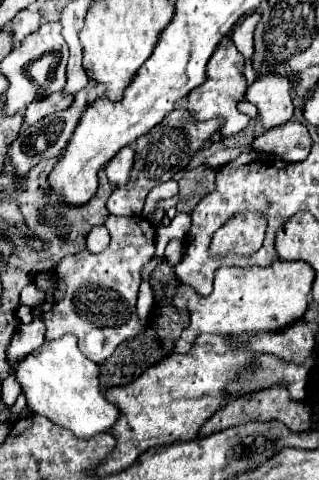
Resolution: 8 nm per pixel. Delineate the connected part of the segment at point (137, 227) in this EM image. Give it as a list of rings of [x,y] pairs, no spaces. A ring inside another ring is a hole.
[[[110,215],[104,223],[110,231],[110,245],[102,253],[80,251],[66,255],[52,269],[52,275],[66,285],[64,299],[60,299],[50,313],[44,315],[46,339],[58,339],[66,333],[78,337],[84,355],[94,363],[108,359],[114,349],[136,335],[140,335],[146,325],[140,323],[136,313],[136,299],[140,287],[140,269],[154,255],[156,229],[144,217],[116,217]],[[102,287],[102,289],[96,289]],[[114,291],[114,293],[110,293]]]

